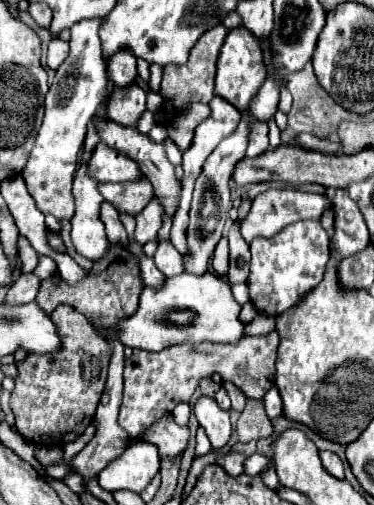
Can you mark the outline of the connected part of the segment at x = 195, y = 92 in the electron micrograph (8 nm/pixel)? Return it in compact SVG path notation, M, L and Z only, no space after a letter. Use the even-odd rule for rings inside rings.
M220 23L212 29L208 29L192 47L190 57L182 65L164 65L164 75L160 83L160 95L164 99L164 109L160 115L160 125L172 125L172 121L178 117L182 109L186 109L192 103L208 103L214 97L214 73L216 73L216 59L220 53L220 47L226 37L226 27Z

